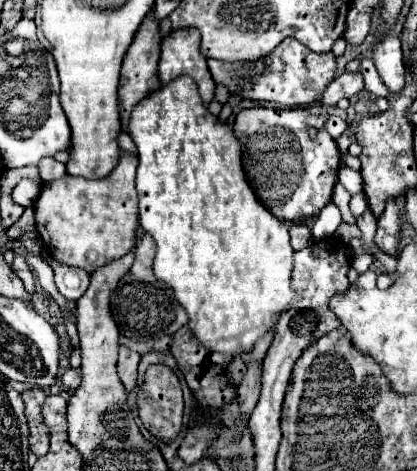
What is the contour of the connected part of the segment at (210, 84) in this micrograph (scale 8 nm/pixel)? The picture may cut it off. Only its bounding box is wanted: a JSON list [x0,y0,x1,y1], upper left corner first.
[159,30,215,106]

